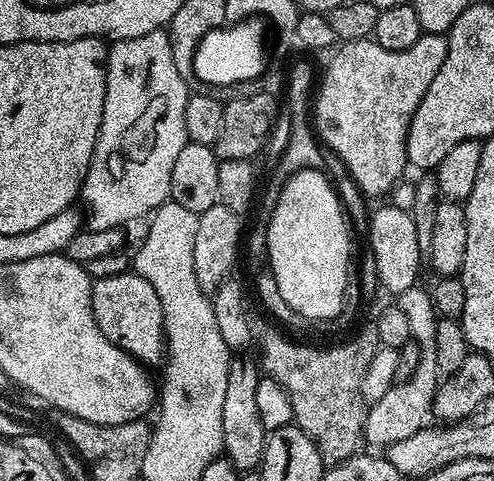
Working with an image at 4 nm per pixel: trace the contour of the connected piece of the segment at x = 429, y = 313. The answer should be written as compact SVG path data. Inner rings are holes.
M416 286L398 293L397 306L405 310L409 318L409 330L414 343L421 350L421 362L417 364L417 371L407 384L393 385L385 398L377 398L375 404L370 405L363 427L363 439L372 449L385 450L393 442L402 442L417 430L421 430L428 423L431 416L431 403L435 392L440 386L441 377L437 370L437 354L435 353L435 331L437 330L437 313L435 304L431 301L430 291L425 287Z

